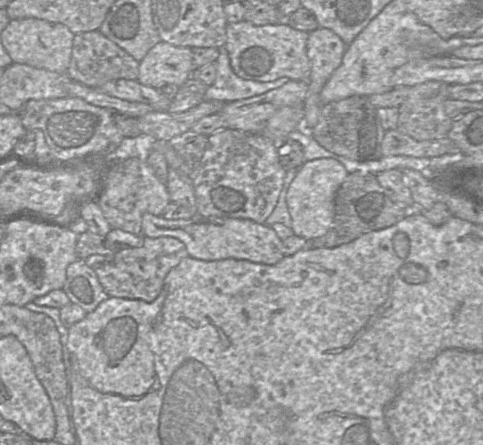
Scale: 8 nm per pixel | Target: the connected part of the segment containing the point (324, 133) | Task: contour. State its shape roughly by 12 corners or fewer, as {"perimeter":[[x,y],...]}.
{"perimeter":[[368,97],[322,105],[312,136],[338,156],[382,157]]}

